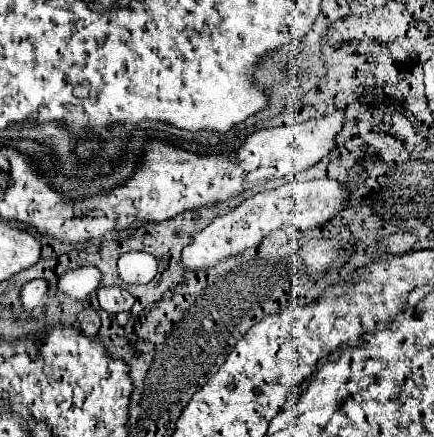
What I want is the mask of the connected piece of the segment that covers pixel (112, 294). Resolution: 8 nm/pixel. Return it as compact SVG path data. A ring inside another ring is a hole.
M101 286L97 298L103 310L107 312L127 312L131 310L131 294L119 286Z

